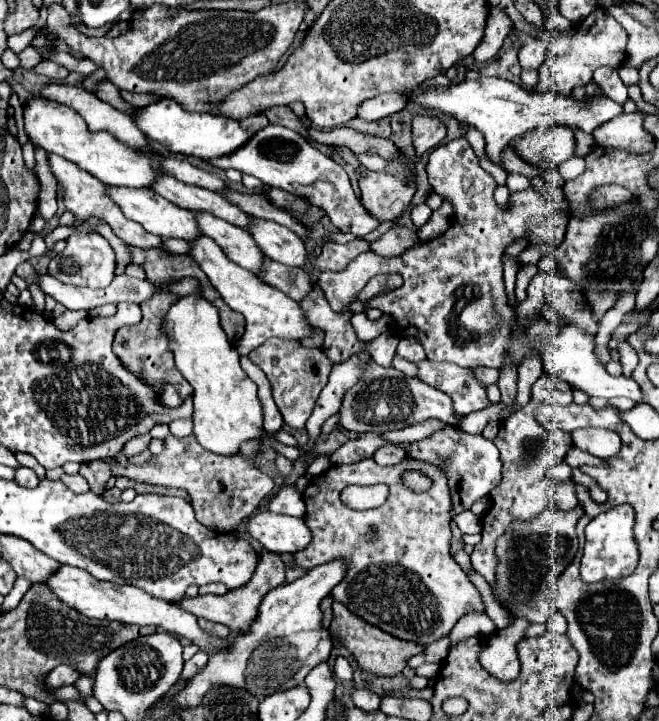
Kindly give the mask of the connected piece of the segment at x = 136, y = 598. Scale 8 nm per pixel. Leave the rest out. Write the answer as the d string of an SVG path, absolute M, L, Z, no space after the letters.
M61 566L47 580L47 586L53 590L55 596L59 596L61 602L69 604L71 608L79 610L81 614L85 614L89 618L115 620L115 622L139 624L139 626L153 624L153 626L163 628L165 632L177 636L177 638L187 638L189 642L199 646L199 650L207 652L209 656L213 656L215 652L227 650L227 644L231 644L231 638L215 638L215 636L209 636L207 632L203 632L197 624L197 618L191 612L183 610L179 604L153 598L147 592L143 592L141 588L135 588L135 586L129 586L129 584L119 586L119 584L111 584L111 582L99 582L91 574L87 574L79 568L73 568L73 566Z

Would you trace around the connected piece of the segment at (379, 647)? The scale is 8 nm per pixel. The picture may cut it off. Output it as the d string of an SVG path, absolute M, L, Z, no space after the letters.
M333 602L333 622L331 622L329 632L335 634L335 636L339 636L343 640L343 646L349 648L351 654L357 658L359 666L365 672L371 672L371 674L381 674L381 676L399 674L407 666L407 660L413 654L423 652L423 646L399 640L395 636L389 636L387 632L383 632L383 630L367 624L363 618L351 614L351 610L345 604L339 604L339 602Z

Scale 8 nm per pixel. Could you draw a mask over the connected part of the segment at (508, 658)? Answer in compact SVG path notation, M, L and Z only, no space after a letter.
M517 618L509 628L489 636L481 644L479 662L491 676L503 682L511 682L519 676L519 658L515 644L523 638L527 626L529 626L527 620Z

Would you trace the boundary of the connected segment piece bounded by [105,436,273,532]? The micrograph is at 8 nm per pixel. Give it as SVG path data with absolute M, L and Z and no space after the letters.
M167 436L163 442L165 442L163 452L153 456L145 464L129 462L121 466L115 458L105 458L105 462L111 466L111 474L115 478L125 476L129 480L143 482L143 484L185 490L191 498L191 506L195 510L195 518L199 518L199 524L213 528L217 532L237 530L243 520L255 514L259 502L273 490L273 480L261 470L257 470L245 458L239 458L239 456L227 458L227 456L207 452L193 436L187 436L187 438Z

